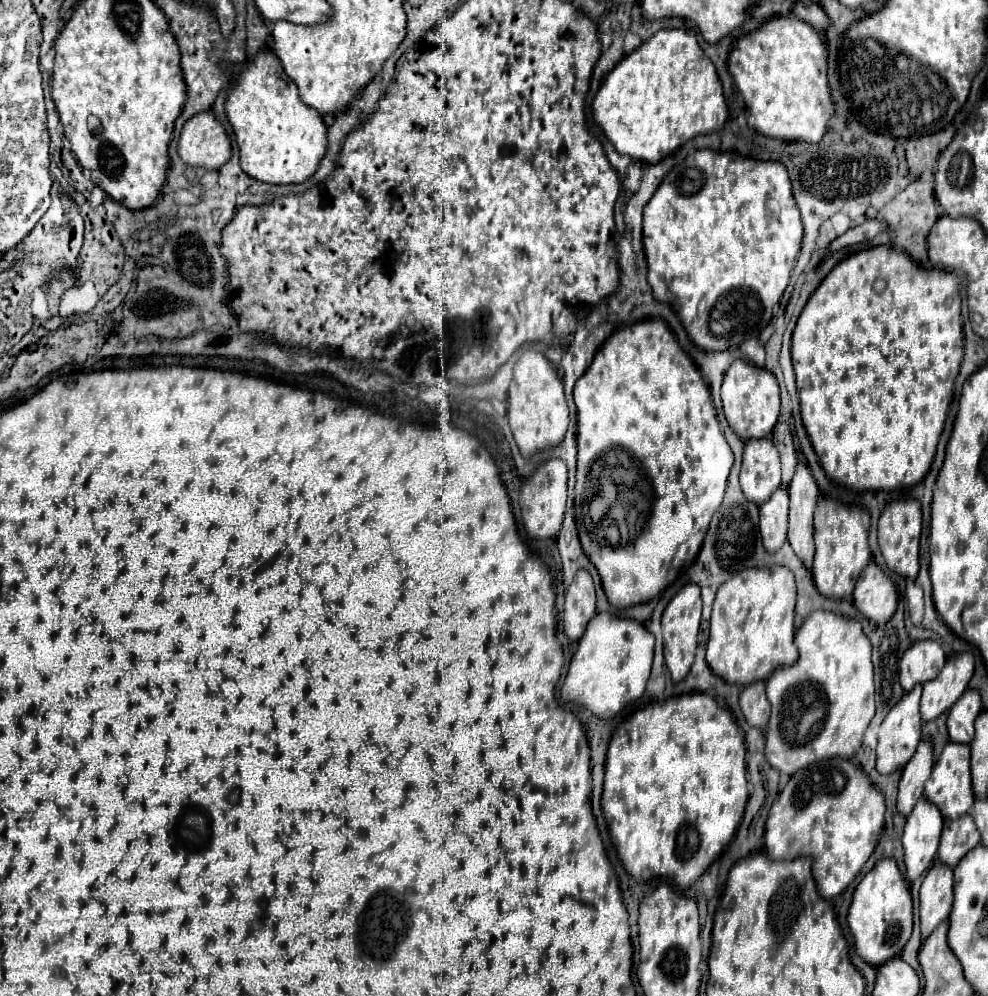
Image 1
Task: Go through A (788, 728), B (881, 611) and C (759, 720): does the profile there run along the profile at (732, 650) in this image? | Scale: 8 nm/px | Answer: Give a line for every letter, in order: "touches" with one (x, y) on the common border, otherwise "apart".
A: touches (788, 664)
B: apart
C: touches (753, 682)

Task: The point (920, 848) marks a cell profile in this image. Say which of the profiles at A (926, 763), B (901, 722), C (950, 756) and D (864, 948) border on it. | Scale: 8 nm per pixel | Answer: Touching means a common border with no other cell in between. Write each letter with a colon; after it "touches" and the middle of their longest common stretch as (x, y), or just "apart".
A: touches (914, 805)
B: apart
C: touches (935, 806)
D: touches (905, 878)

